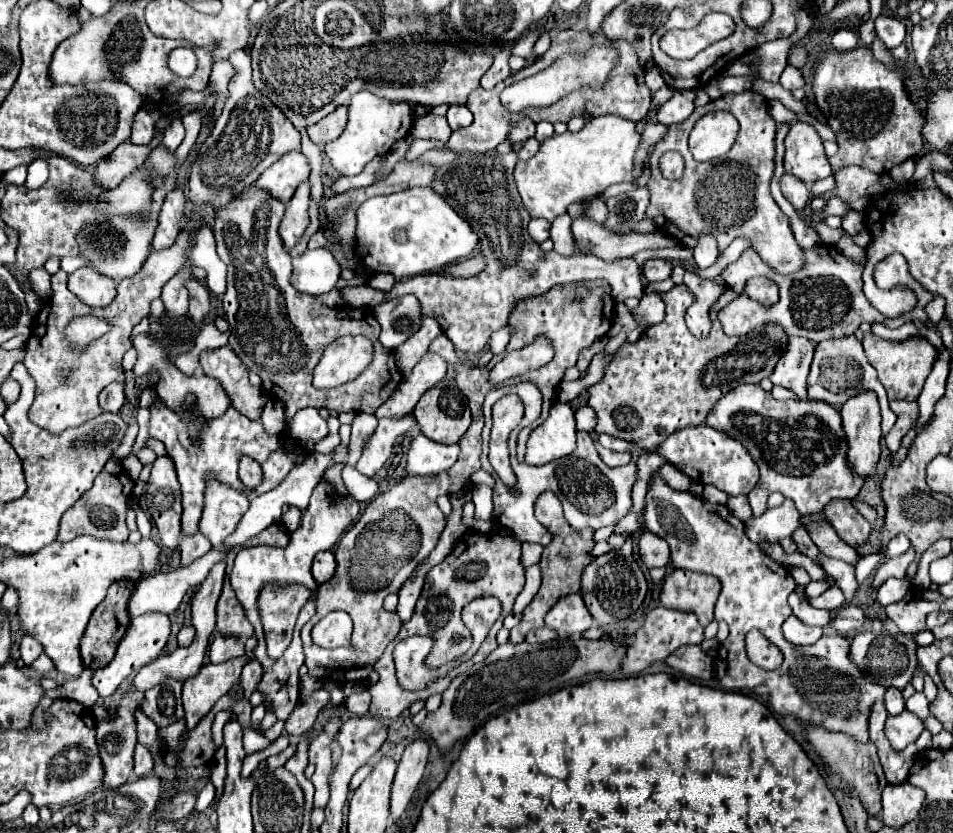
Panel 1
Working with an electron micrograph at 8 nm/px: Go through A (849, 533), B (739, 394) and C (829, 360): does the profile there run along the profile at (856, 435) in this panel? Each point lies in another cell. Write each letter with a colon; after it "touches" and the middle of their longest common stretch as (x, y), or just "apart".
A: apart
B: touches (847, 447)
C: touches (877, 401)

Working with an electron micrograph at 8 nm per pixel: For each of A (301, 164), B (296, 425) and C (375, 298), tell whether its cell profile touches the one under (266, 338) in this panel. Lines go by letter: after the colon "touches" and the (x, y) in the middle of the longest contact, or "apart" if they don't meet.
A: touches (270, 194)
B: touches (300, 409)
C: touches (358, 307)

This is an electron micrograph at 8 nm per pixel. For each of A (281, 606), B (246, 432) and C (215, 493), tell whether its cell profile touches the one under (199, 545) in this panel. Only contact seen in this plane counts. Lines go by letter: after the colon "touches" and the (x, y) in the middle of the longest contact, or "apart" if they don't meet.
A: apart
B: touches (190, 535)
C: touches (205, 537)

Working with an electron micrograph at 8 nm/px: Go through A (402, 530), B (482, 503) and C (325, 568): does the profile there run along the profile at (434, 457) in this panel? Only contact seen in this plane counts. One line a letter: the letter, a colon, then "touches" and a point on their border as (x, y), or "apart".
A: touches (443, 470)
B: apart
C: apart

